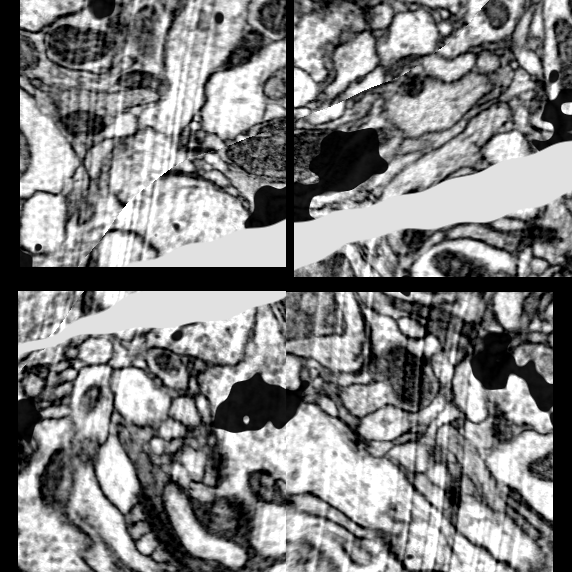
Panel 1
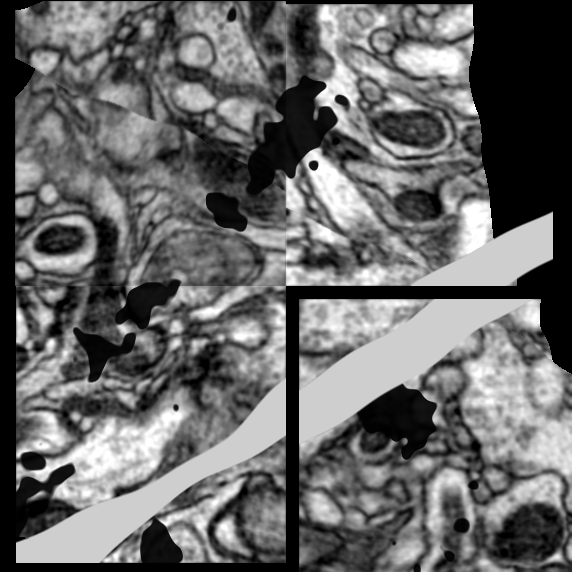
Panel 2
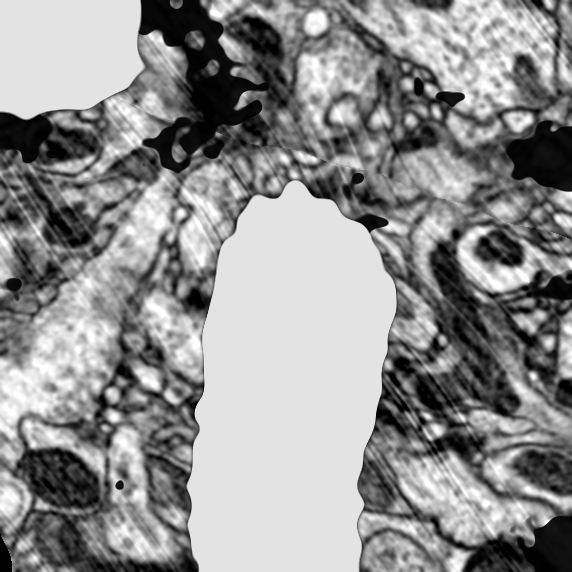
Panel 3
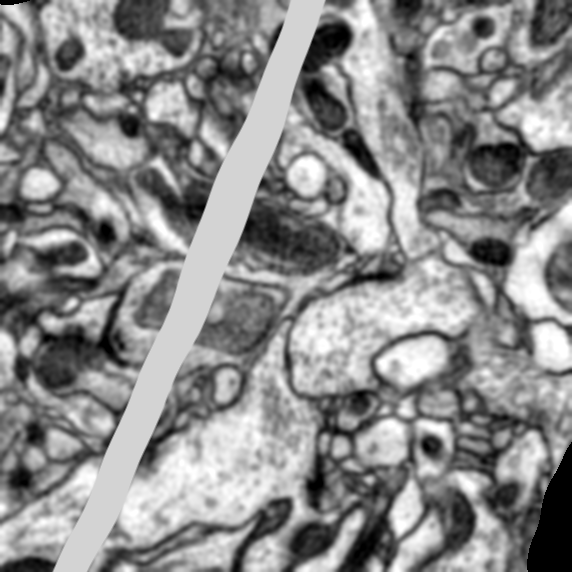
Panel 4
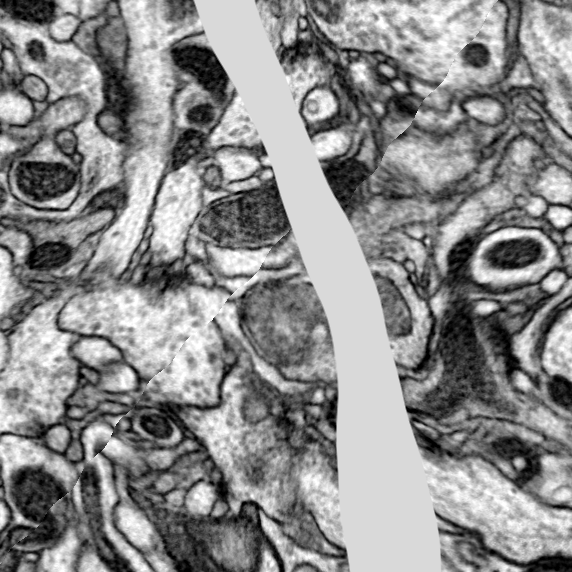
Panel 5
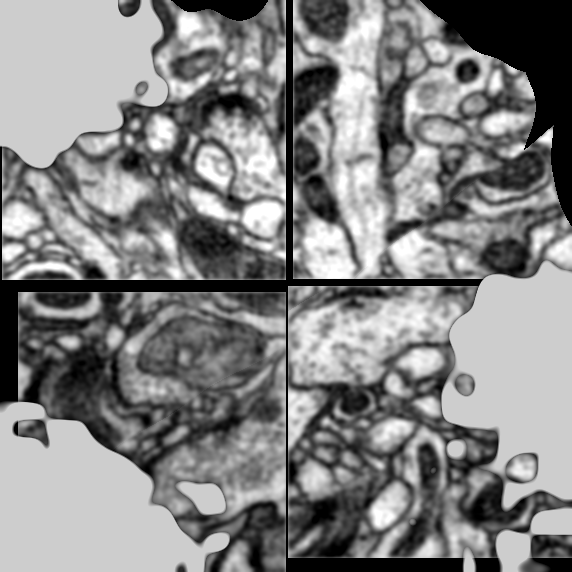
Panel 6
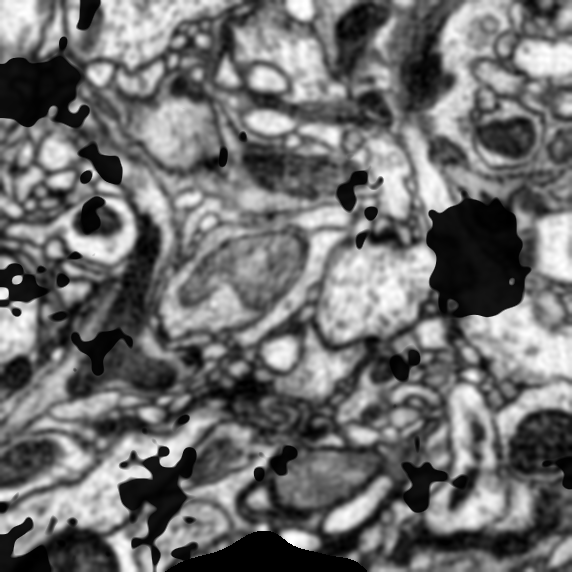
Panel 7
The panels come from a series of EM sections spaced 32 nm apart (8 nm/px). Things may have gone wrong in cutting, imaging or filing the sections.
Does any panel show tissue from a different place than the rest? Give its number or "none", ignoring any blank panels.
none

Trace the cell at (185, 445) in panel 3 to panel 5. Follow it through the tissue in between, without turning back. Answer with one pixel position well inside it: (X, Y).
(166, 481)

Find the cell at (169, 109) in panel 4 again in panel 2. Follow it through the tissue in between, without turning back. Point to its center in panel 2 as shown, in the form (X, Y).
(147, 29)

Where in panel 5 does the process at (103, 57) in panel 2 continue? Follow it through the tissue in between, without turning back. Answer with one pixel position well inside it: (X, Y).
(430, 120)

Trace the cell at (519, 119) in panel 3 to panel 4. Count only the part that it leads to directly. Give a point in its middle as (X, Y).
(72, 97)

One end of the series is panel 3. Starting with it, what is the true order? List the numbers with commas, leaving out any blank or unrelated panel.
3, 7, 2, 5, 6, 1, 4

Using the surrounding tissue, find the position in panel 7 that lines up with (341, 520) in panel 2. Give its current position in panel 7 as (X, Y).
(378, 439)

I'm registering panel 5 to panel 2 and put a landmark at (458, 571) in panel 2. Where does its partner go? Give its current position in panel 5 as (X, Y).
(92, 550)

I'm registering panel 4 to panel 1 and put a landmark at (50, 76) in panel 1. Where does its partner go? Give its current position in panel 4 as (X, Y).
(515, 204)

